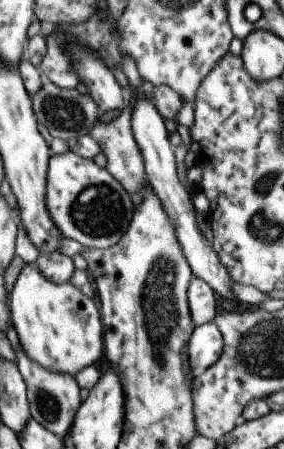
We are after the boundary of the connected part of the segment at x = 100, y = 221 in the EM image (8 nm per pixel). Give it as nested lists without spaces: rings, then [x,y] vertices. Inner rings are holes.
[[[66,150],[50,155],[45,176],[45,208],[62,237],[77,240],[82,247],[108,248],[124,234],[133,211],[133,196],[105,168]]]

